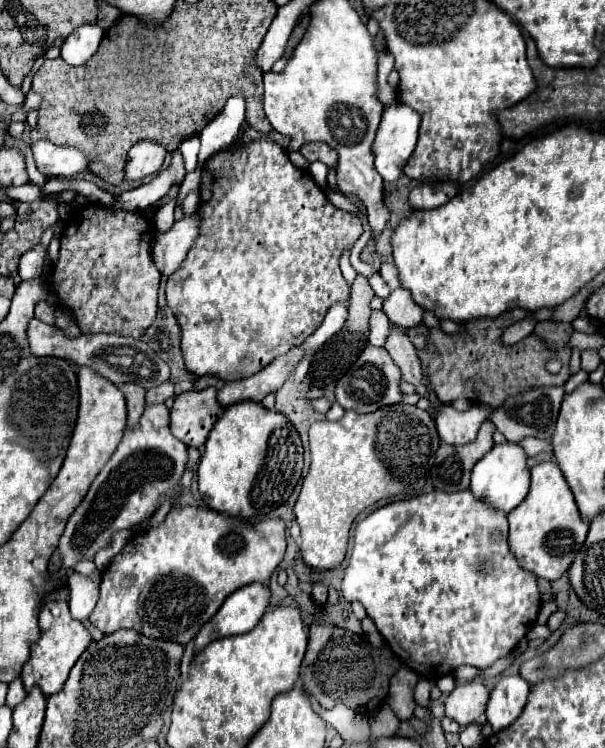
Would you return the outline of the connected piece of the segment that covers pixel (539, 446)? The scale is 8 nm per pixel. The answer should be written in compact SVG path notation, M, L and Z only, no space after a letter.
M525 438L525 440L521 440L519 444L523 446L523 450L525 450L529 456L537 456L539 452L549 452L551 458L555 458L555 456L553 456L553 446L551 446L551 442L537 440L537 438Z

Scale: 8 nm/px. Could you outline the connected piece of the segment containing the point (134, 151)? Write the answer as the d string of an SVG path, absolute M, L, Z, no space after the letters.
M137 142L127 152L127 166L123 180L141 180L149 174L155 174L163 160L167 156L167 150L155 142Z

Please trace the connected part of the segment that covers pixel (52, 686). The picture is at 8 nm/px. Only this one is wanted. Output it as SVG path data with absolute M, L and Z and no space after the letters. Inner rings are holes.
M47 602L39 614L39 626L41 626L41 638L31 644L31 656L23 666L21 680L25 690L39 686L45 696L51 696L63 688L69 670L85 652L85 646L91 644L91 634L79 620L71 618L67 602Z

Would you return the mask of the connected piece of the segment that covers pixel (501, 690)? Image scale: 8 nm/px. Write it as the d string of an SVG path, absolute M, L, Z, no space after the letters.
M503 676L491 692L487 704L487 722L495 732L511 726L527 704L529 684L521 676Z

